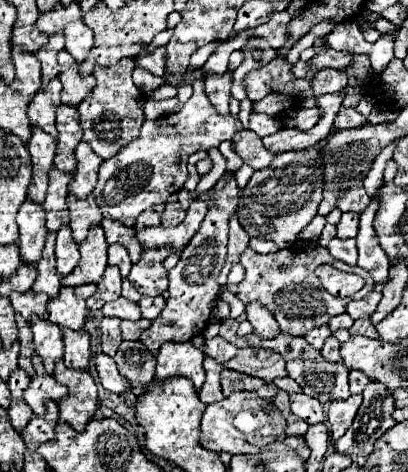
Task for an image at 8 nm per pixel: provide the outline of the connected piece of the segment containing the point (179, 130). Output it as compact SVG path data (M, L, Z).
M202 78L194 80L192 88L194 88L192 98L184 104L184 108L178 114L170 114L170 116L164 116L158 120L144 122L144 126L140 128L140 136L136 140L132 140L128 146L122 146L112 158L108 158L100 164L98 184L96 184L96 190L92 194L98 202L104 218L116 220L124 226L134 226L140 212L144 212L156 204L166 204L170 194L178 192L184 186L184 182L188 180L186 162L188 162L188 156L192 152L220 146L220 142L232 140L232 134L236 134L242 128L242 124L236 116L220 116L216 112L216 108L208 102L208 96L204 94L204 80Z

